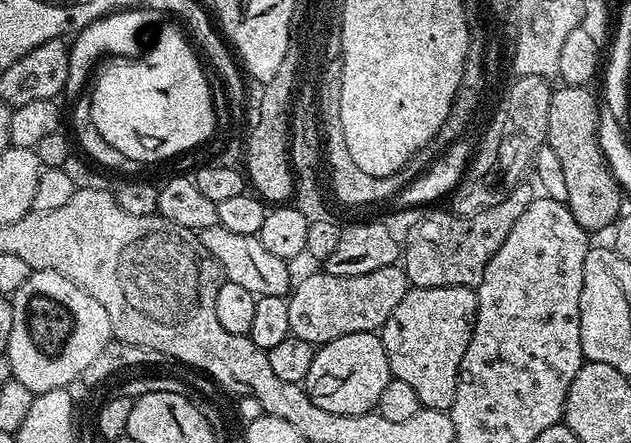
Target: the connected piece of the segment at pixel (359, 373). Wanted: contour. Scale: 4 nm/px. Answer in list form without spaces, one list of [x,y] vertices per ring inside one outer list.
[[[359,332],[342,334],[342,338],[334,338],[334,342],[319,345],[314,354],[314,363],[310,366],[310,374],[306,374],[302,387],[310,394],[314,406],[322,406],[322,410],[330,410],[330,414],[366,414],[375,409],[378,397],[382,390],[386,390],[391,379],[393,374],[386,362],[386,350],[379,335],[374,332]]]

